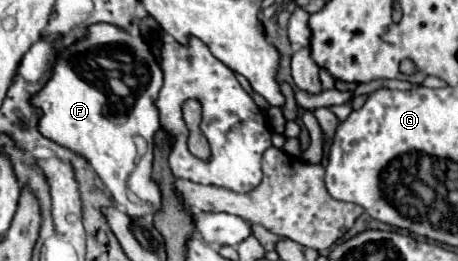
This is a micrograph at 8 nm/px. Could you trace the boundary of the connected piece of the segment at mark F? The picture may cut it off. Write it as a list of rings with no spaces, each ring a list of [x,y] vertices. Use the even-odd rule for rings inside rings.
[[[101,22],[87,26],[87,32],[81,40],[55,54],[51,78],[37,94],[29,98],[31,106],[43,112],[37,122],[39,132],[45,138],[83,156],[95,170],[95,174],[101,178],[105,188],[113,194],[117,206],[133,218],[145,216],[147,212],[155,214],[157,210],[161,210],[161,192],[151,178],[153,134],[159,130],[159,112],[155,108],[155,98],[161,86],[163,72],[139,28],[119,28]],[[135,136],[141,136],[147,142],[147,148],[139,150]]]

